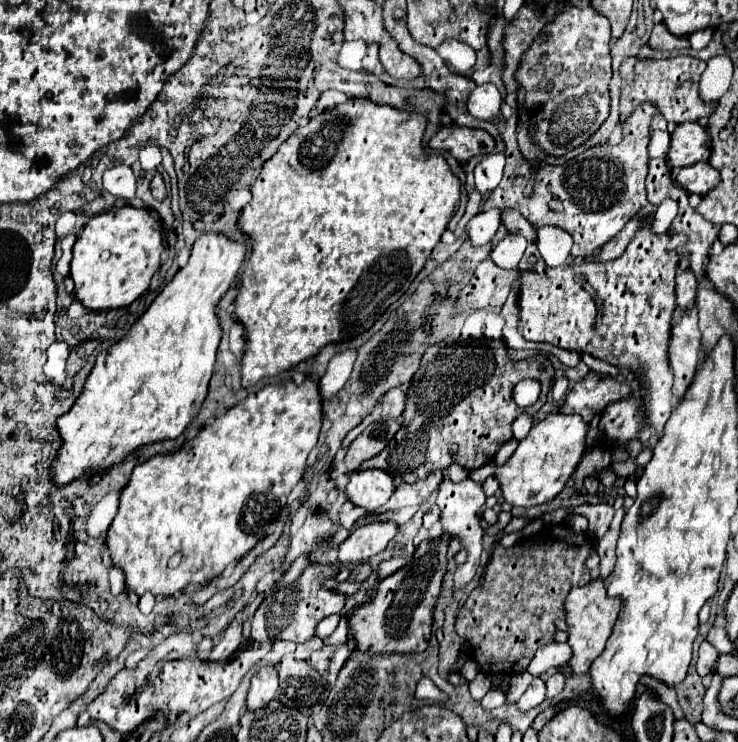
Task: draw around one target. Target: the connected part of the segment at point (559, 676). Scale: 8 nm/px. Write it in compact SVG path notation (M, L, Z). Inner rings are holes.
M556 673L556 675L552 675L552 677L546 681L546 687L548 687L546 697L548 697L548 699L556 697L556 695L566 687L566 675L564 675L564 673Z

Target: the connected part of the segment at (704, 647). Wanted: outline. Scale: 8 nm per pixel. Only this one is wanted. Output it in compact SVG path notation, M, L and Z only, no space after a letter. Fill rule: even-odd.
M702 641L700 651L698 651L698 661L696 661L696 671L698 671L700 677L704 677L704 675L710 673L716 657L718 657L718 651L708 641Z

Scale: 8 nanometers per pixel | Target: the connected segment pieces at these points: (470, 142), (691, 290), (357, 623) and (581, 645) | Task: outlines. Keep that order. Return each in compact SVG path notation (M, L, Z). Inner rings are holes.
M442 127L432 139L432 149L446 149L458 161L468 163L472 157L484 157L494 153L496 141L484 129L470 129L470 127Z
M680 269L676 275L676 305L678 309L686 309L696 297L696 275L690 269Z
M450 535L424 541L416 547L414 557L396 573L378 583L370 603L360 605L350 617L350 629L356 649L372 653L410 653L424 651L432 635L432 611L442 591L448 565Z
M594 579L586 583L584 587L576 587L568 593L566 597L566 623L568 623L568 643L574 651L570 659L570 667L574 673L586 673L592 665L592 661L604 651L604 645L612 633L618 609L620 609L620 599L612 599L606 593L606 583L604 579Z

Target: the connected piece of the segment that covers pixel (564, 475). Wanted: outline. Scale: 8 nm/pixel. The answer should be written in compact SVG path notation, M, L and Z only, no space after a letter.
M550 411L542 421L538 421L526 439L522 439L508 459L506 465L496 467L488 463L470 473L474 481L484 481L494 475L500 481L500 489L504 501L514 507L534 507L552 501L568 483L572 473L576 471L582 455L586 453L586 437L590 431L590 423L582 423L580 415L564 415L560 411Z

